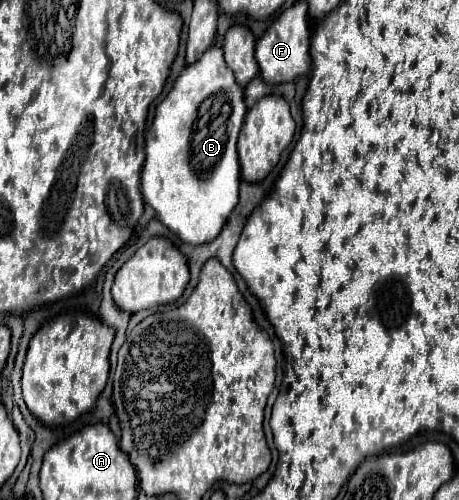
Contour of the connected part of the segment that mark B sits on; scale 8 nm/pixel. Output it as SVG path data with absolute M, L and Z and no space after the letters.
M211 45L211 49L207 49L207 53L203 53L203 57L195 63L195 65L189 65L181 71L181 75L177 77L173 89L169 91L169 95L157 105L157 111L155 111L155 119L153 119L153 125L151 125L151 133L145 135L145 163L143 163L143 171L141 171L141 191L143 191L143 199L157 211L159 219L173 231L181 237L181 241L189 243L189 245L203 245L203 243L209 243L213 241L219 231L223 229L223 225L227 223L227 217L231 215L231 211L235 209L235 205L239 203L239 183L241 183L241 169L239 169L239 159L237 159L237 137L241 133L241 127L243 127L243 121L245 121L245 115L247 115L247 107L245 107L245 101L243 101L243 89L237 85L231 69L227 69L227 63L223 59L223 49L219 45Z

